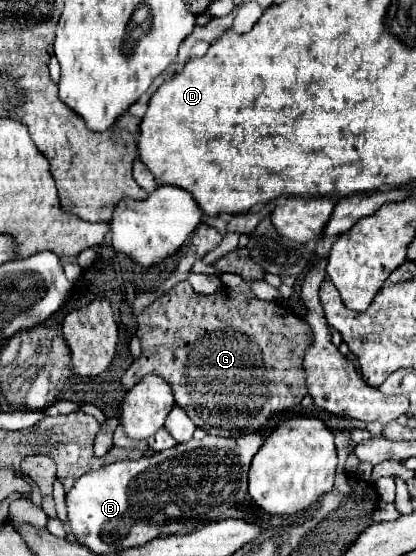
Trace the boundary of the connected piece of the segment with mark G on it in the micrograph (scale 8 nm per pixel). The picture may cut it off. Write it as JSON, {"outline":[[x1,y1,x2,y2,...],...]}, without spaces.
{"outline":[[183,281,139,315,137,335,141,339,141,357,123,375,123,389,129,391,147,373,163,377,173,389,175,403,197,427,211,435,237,437,259,431,269,417,299,405,307,395,303,357,305,349,313,343,309,325,299,315,289,313,281,303,257,299,249,283,241,283,235,289,223,287,215,295,197,295,193,287]]}

